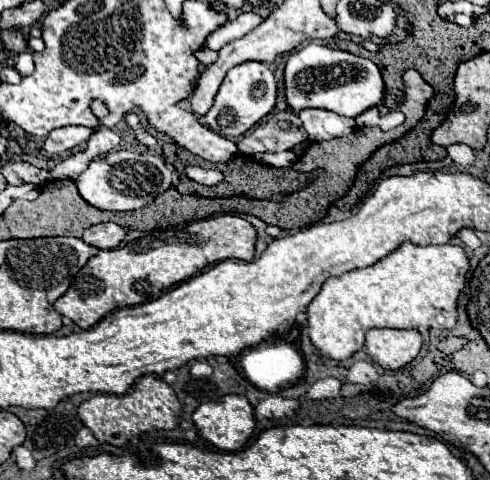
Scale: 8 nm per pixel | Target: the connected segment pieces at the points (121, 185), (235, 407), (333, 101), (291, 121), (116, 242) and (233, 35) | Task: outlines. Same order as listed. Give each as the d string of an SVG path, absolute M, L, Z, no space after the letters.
M130 150L110 152L104 158L94 160L78 178L76 186L80 196L94 206L96 210L106 212L124 212L124 210L138 210L152 202L158 194L168 190L174 182L176 170L168 166L168 162L154 154L136 154Z
M228 394L228 396L222 396L218 400L200 404L196 408L196 412L192 414L192 420L194 420L194 424L200 430L204 440L208 440L216 448L228 450L228 452L234 452L234 450L240 450L242 446L246 446L246 442L250 440L250 436L254 432L254 426L256 426L254 408L248 402L248 398L240 396L240 394Z
M314 42L302 46L288 58L284 82L286 100L296 112L302 108L326 108L336 114L356 118L366 108L378 106L384 98L384 82L374 62Z
M292 110L276 112L254 130L250 130L240 142L238 148L242 154L258 152L284 152L292 150L298 144L306 144L306 130L302 130L300 118Z
M96 224L96 226L90 226L82 240L90 246L96 246L96 248L104 248L104 250L112 250L112 248L118 248L122 244L122 240L126 238L126 230L118 224Z
M262 14L240 15L235 20L228 21L224 26L218 28L218 30L214 30L214 32L208 36L206 46L208 46L210 50L220 50L224 44L242 38L242 36L248 34L252 28L256 28L258 24L262 24L264 20L266 20L266 16L262 16Z

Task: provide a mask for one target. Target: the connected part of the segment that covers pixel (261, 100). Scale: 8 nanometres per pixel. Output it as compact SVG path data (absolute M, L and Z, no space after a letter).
M262 62L238 64L228 70L228 74L216 94L214 106L204 116L206 124L210 130L214 130L216 134L220 134L224 138L230 138L230 140L240 138L256 122L260 122L268 112L272 112L272 108L276 106L276 96L278 96L278 82L266 64L262 64Z

